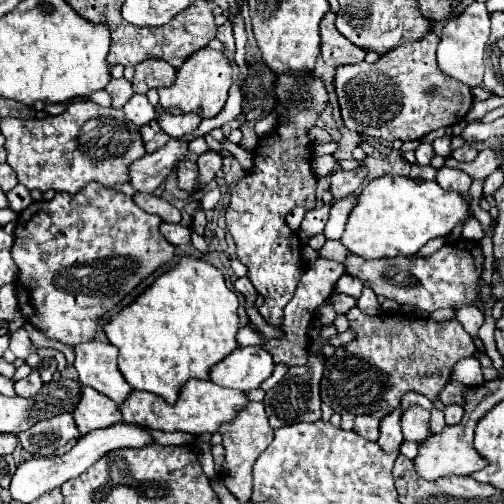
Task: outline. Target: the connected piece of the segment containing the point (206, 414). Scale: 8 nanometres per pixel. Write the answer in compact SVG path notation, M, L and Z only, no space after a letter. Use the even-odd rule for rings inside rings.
M187 380L187 384L179 390L179 398L173 406L151 392L133 390L127 396L127 400L123 400L119 410L123 414L123 420L129 424L139 424L139 426L147 426L147 428L155 428L155 430L163 430L163 432L175 432L175 430L189 432L189 434L197 436L203 432L215 434L217 428L223 422L229 422L233 416L237 416L237 412L245 404L247 404L247 398L239 390L217 386L211 380Z

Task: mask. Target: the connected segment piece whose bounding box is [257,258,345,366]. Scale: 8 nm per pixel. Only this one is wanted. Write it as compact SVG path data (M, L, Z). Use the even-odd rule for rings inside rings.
M317 258L315 262L309 262L307 264L307 272L303 272L299 284L297 284L297 290L295 290L295 296L289 300L287 308L283 308L283 324L279 326L283 336L281 338L265 338L259 330L257 334L261 336L263 340L263 348L267 352L271 352L275 364L285 364L285 366L303 366L307 364L307 346L309 346L309 326L315 318L315 312L317 308L333 294L333 288L335 288L335 282L345 274L345 268L343 264L335 262L335 260L327 260L327 258Z

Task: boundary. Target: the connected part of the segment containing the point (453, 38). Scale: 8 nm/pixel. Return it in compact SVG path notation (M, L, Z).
M471 2L459 16L447 20L439 46L437 46L437 64L441 72L447 76L467 84L469 88L481 86L483 82L483 70L485 70L485 44L491 32L491 22L489 22L489 12L483 4Z

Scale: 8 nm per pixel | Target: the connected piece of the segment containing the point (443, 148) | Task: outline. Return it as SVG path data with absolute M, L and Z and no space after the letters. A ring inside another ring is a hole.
M443 136L443 138L437 138L433 142L433 148L435 148L435 154L443 156L445 160L451 156L451 136Z

